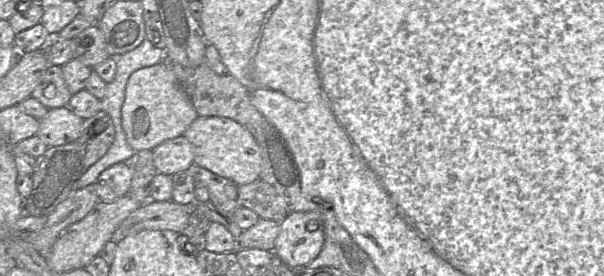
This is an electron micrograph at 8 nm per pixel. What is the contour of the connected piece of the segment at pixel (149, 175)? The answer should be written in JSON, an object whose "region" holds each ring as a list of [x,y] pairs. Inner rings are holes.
{"region":[[[152,150],[136,151],[125,161],[132,173],[128,195],[145,204],[149,201],[149,187],[153,177],[158,173],[153,159]]]}

